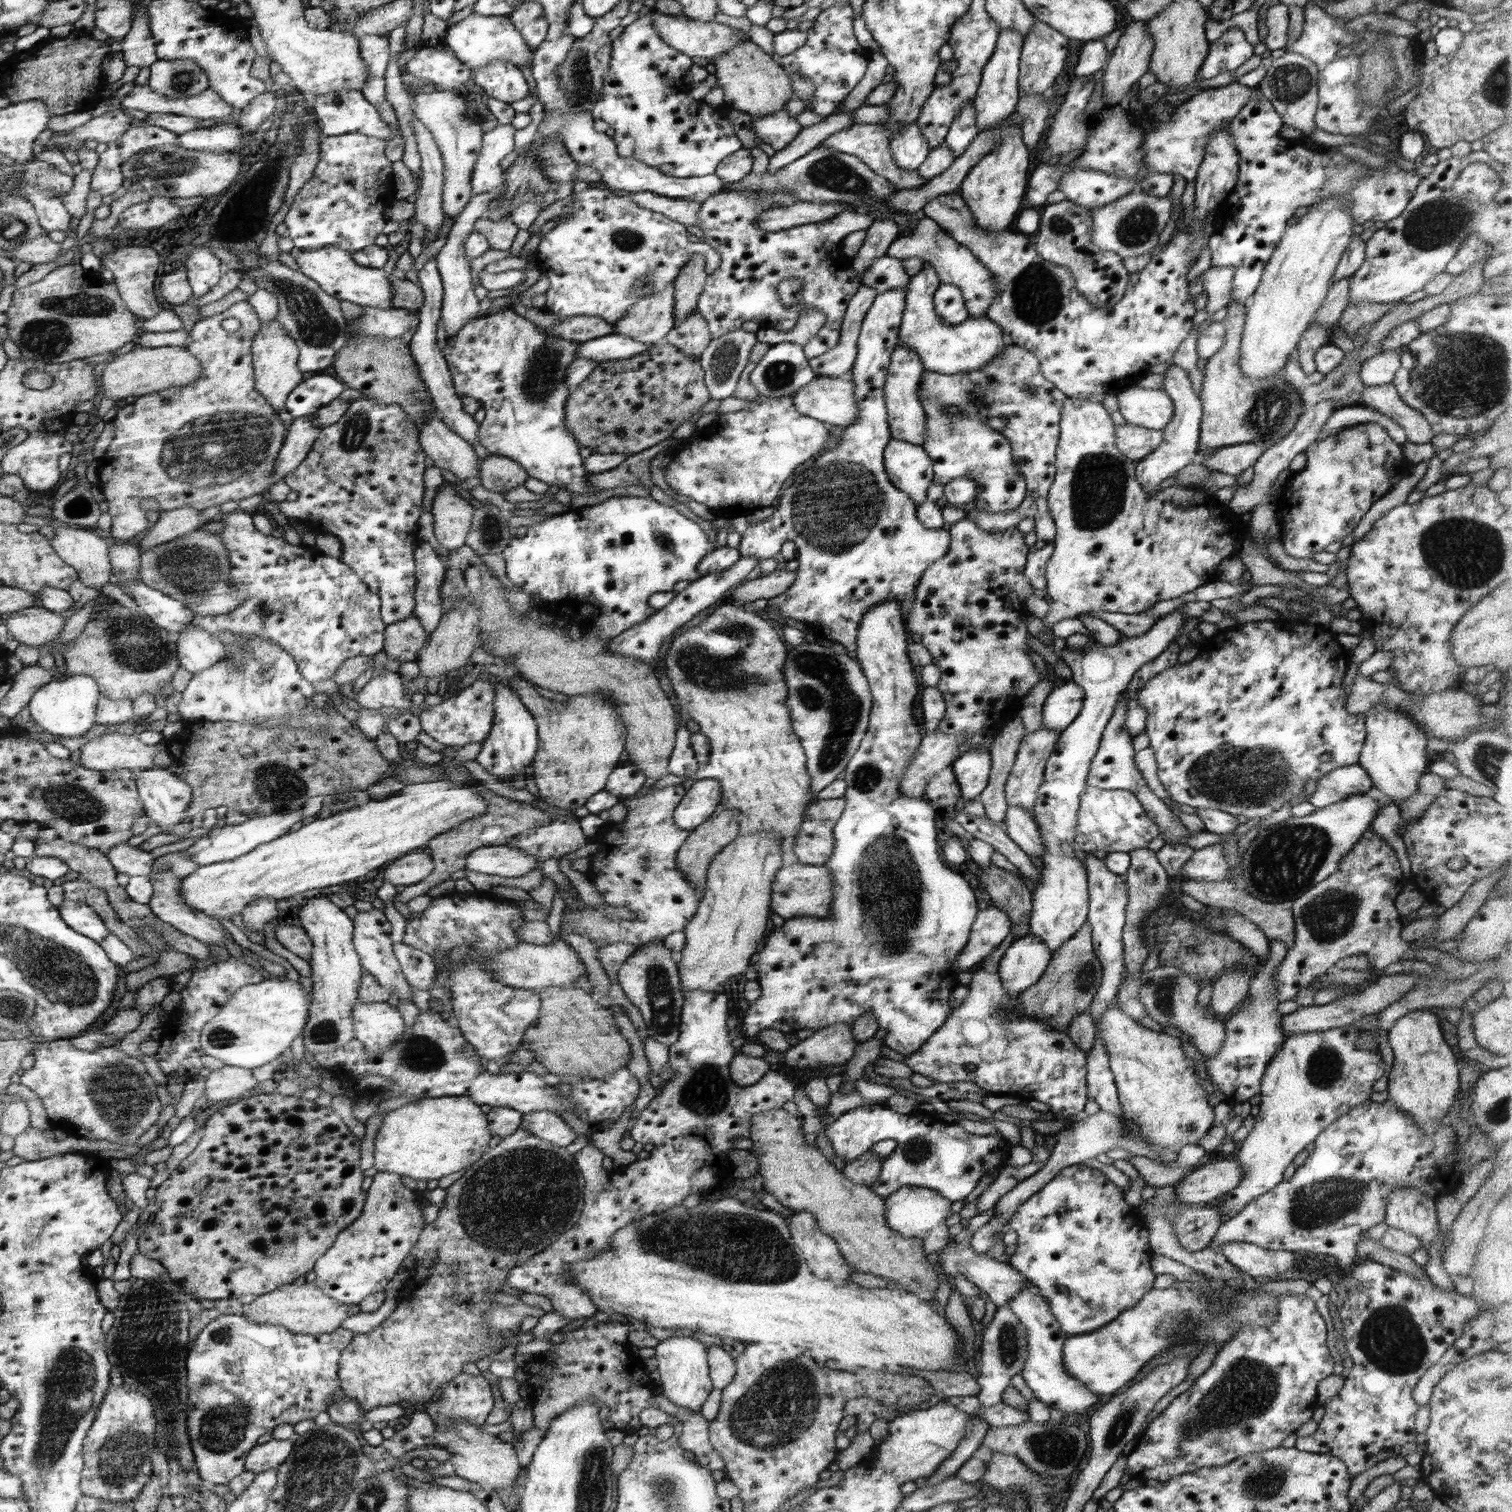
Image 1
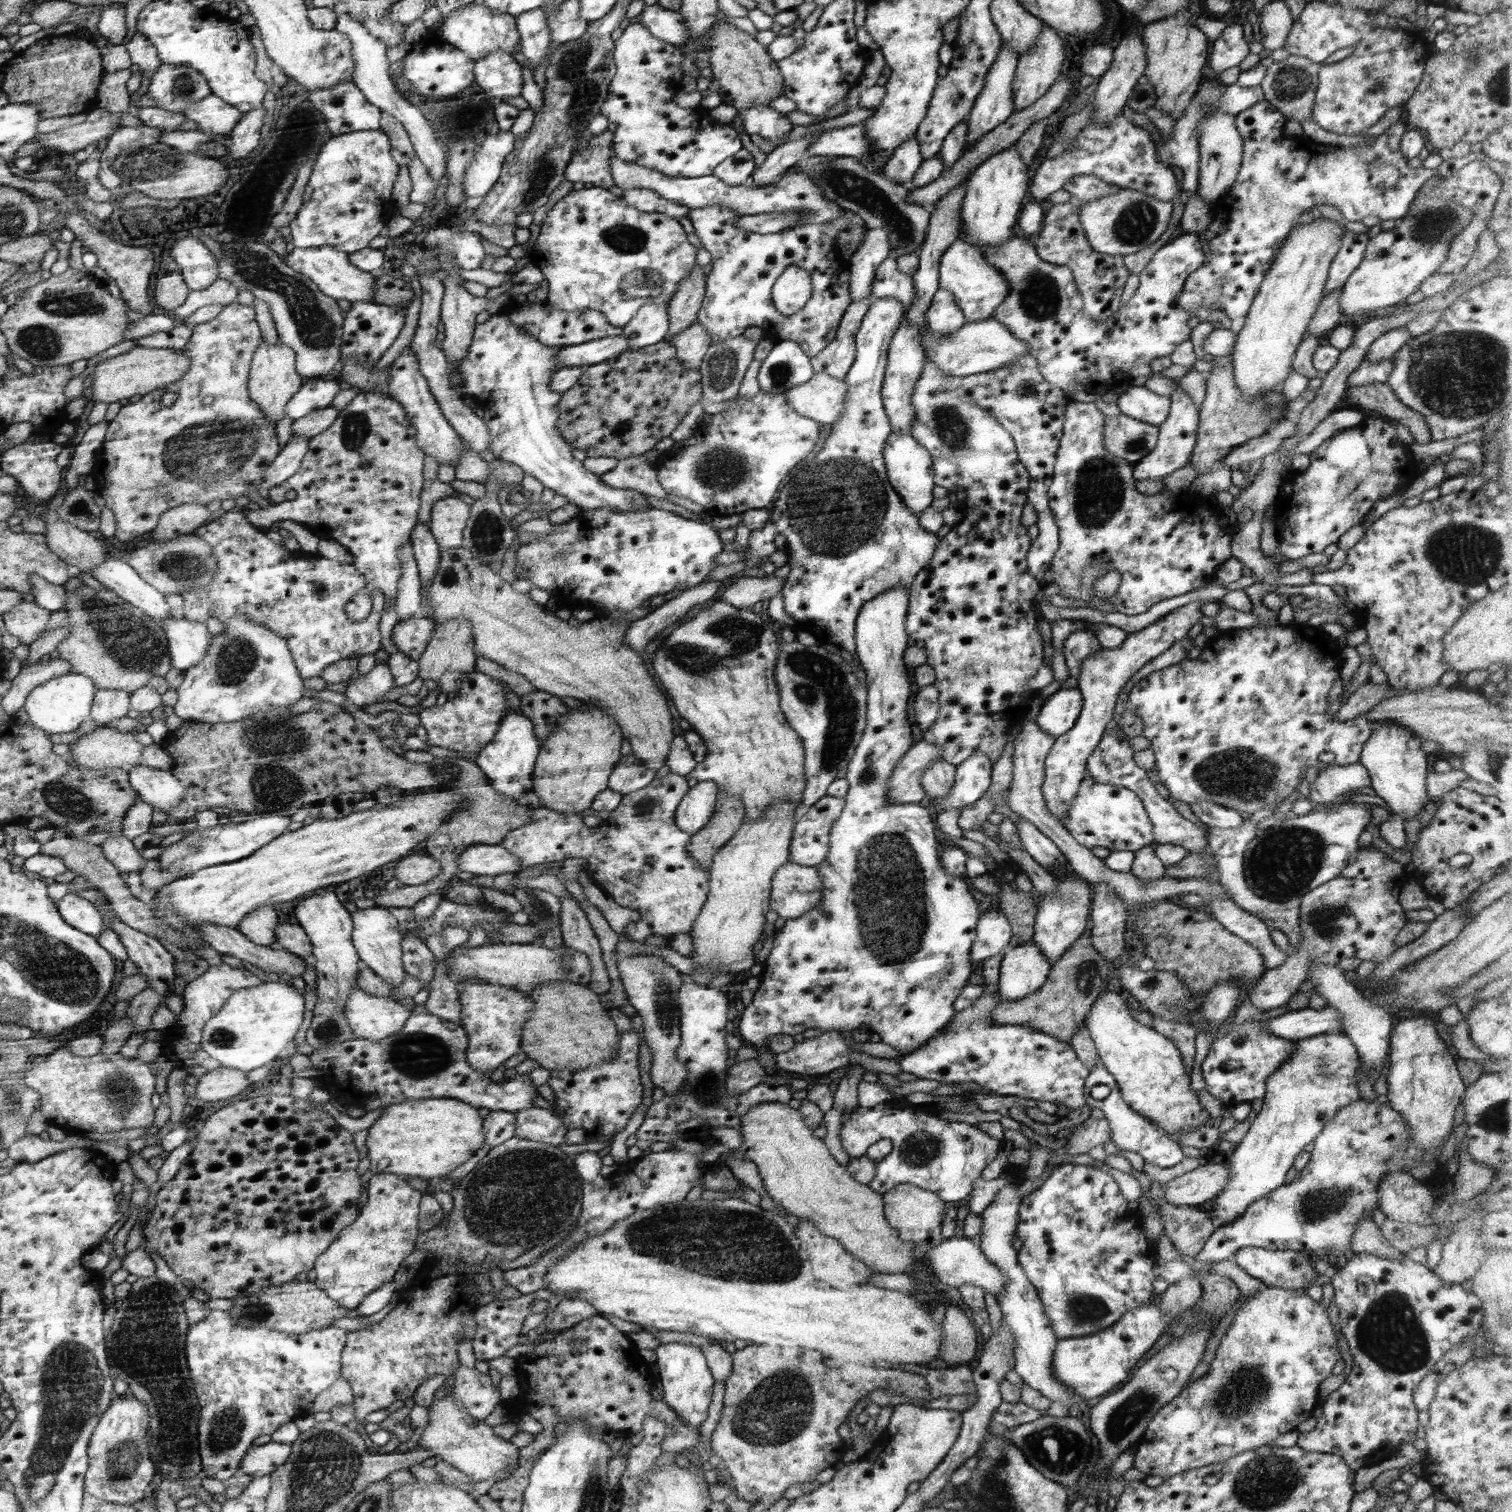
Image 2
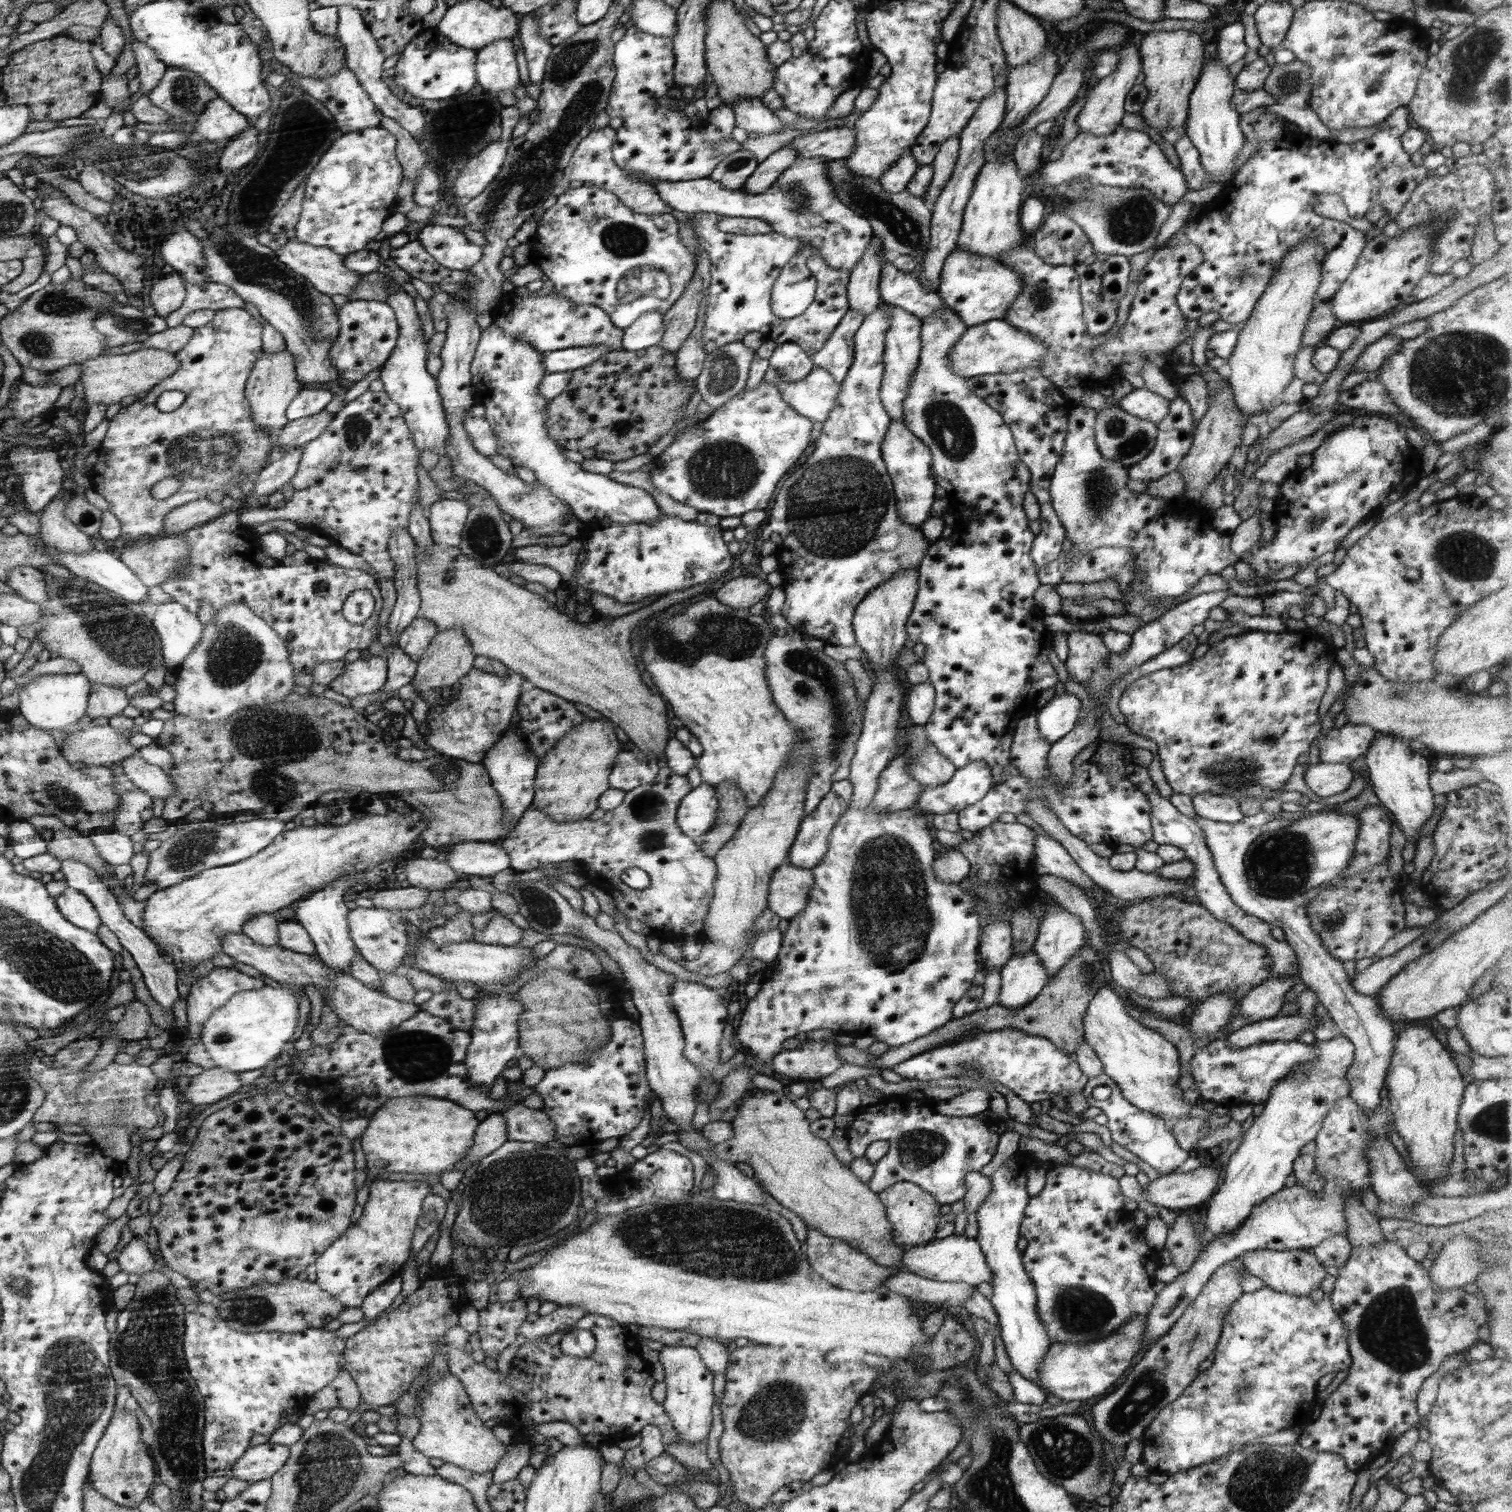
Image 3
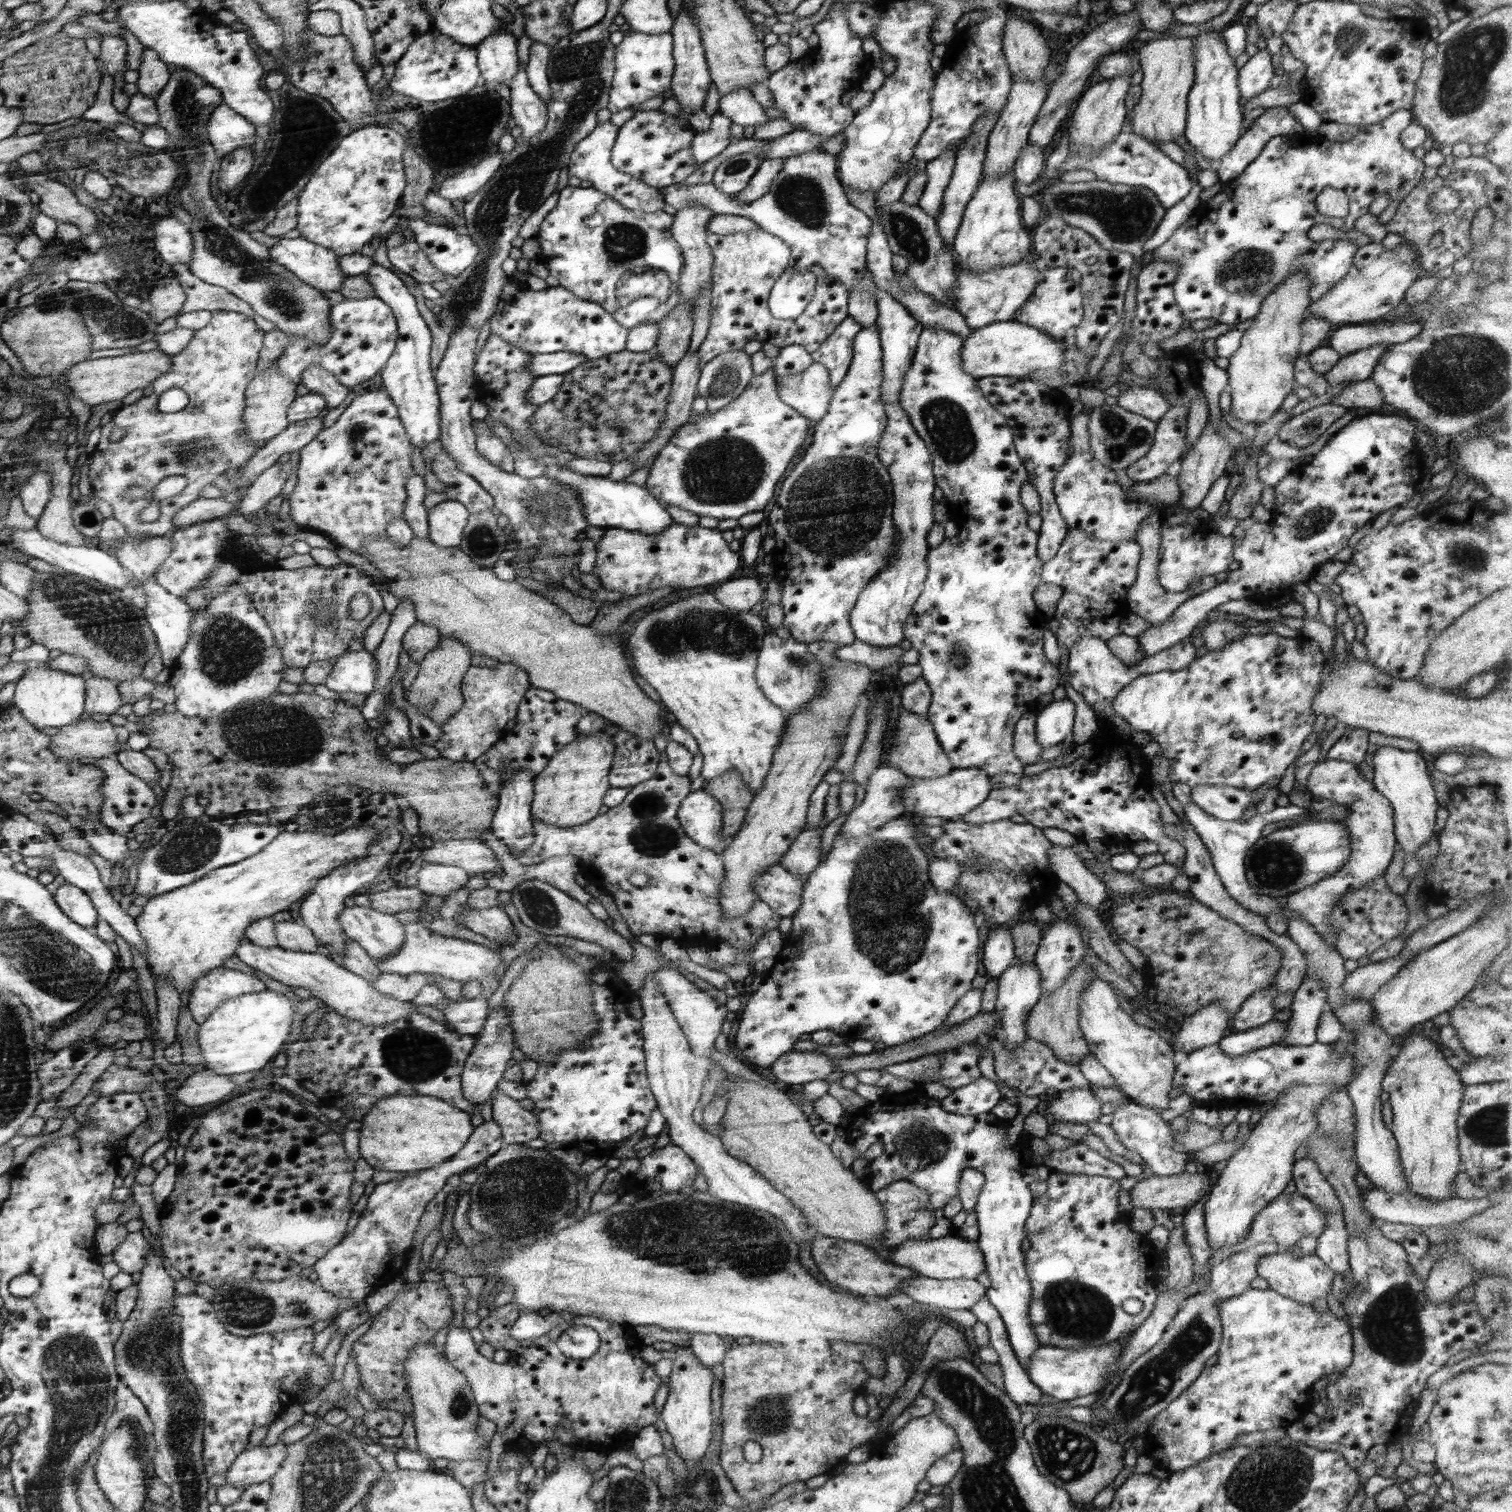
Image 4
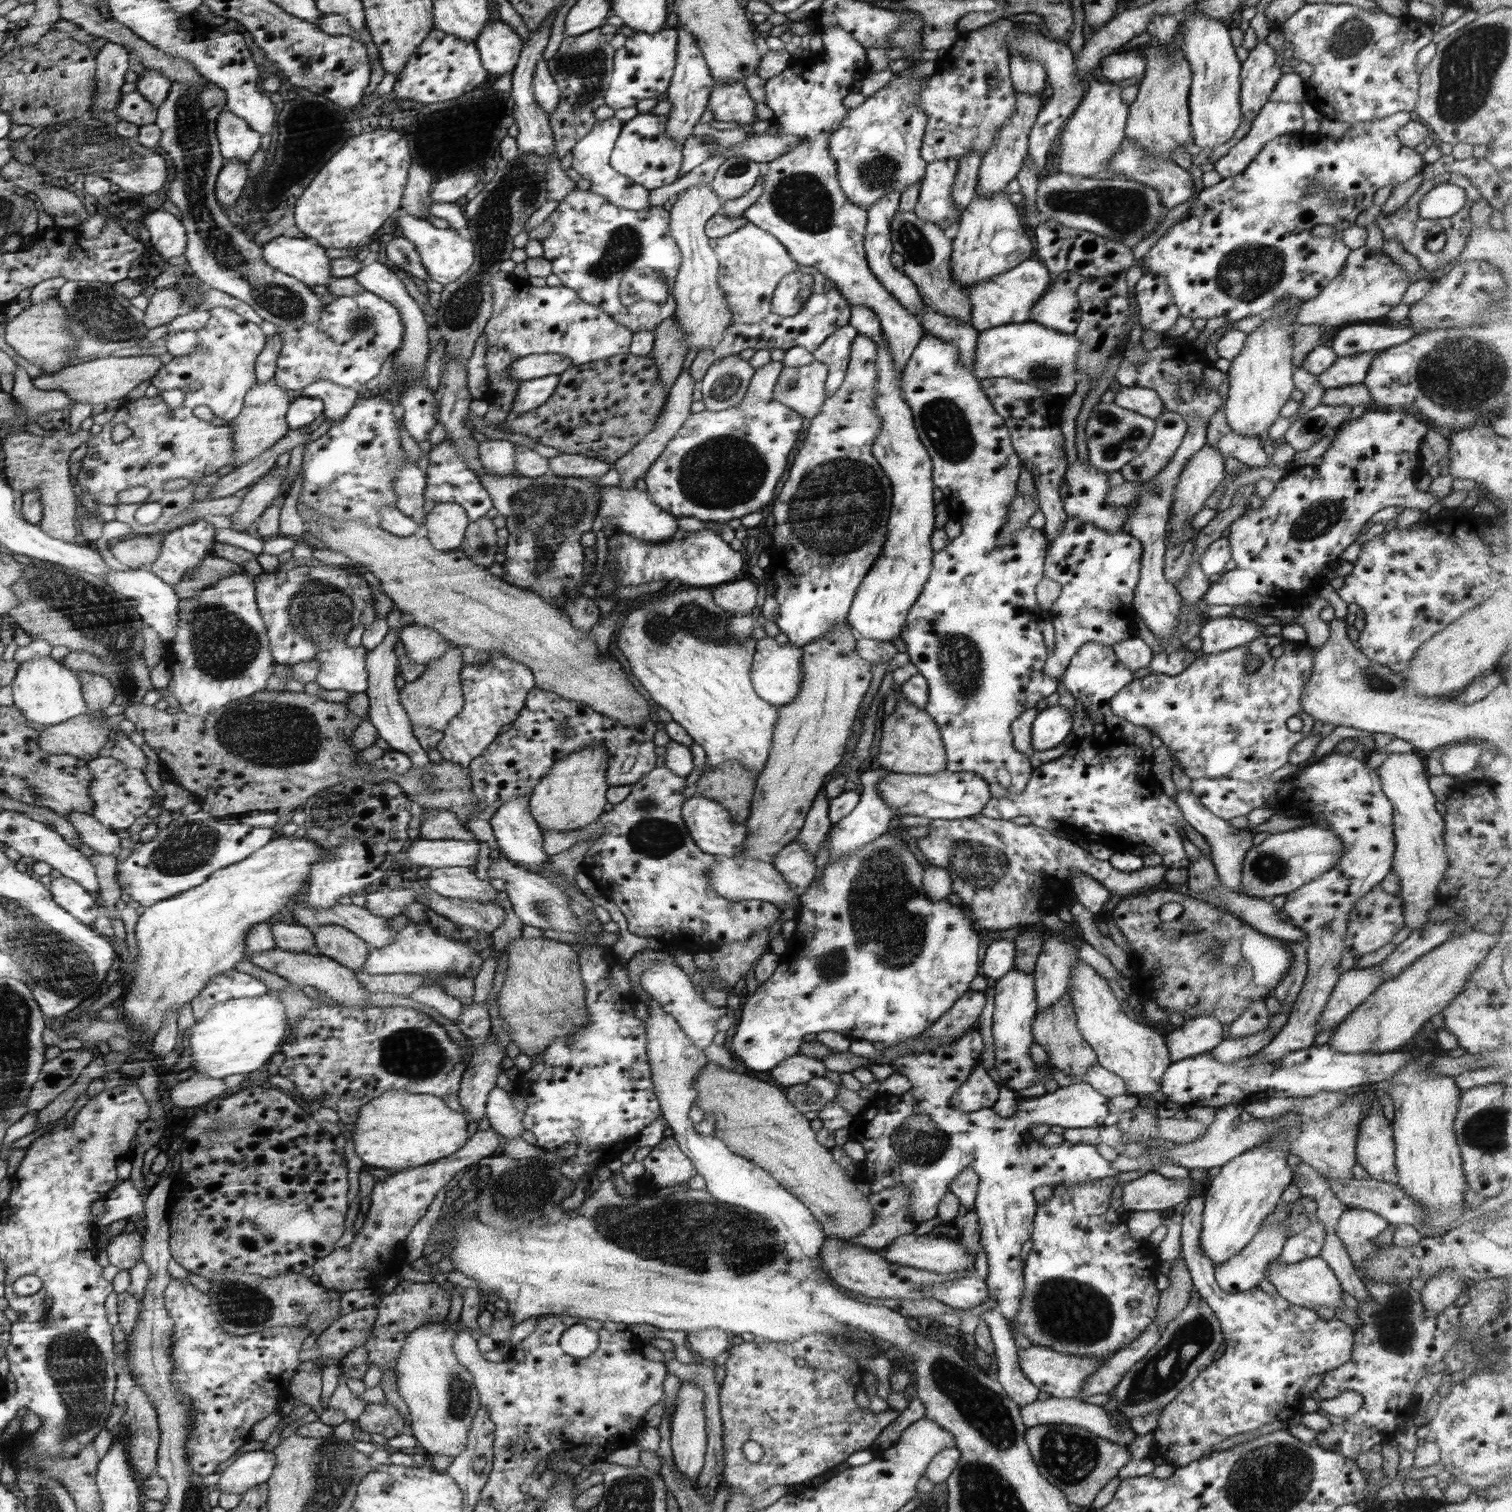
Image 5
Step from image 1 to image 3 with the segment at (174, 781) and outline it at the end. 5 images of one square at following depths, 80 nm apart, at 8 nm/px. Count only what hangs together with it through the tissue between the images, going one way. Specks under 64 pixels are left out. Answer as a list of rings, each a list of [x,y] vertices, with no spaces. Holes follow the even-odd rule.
[[[138,752],[123,760],[125,775],[153,798],[165,800],[175,791],[171,776],[163,768],[148,764]]]

